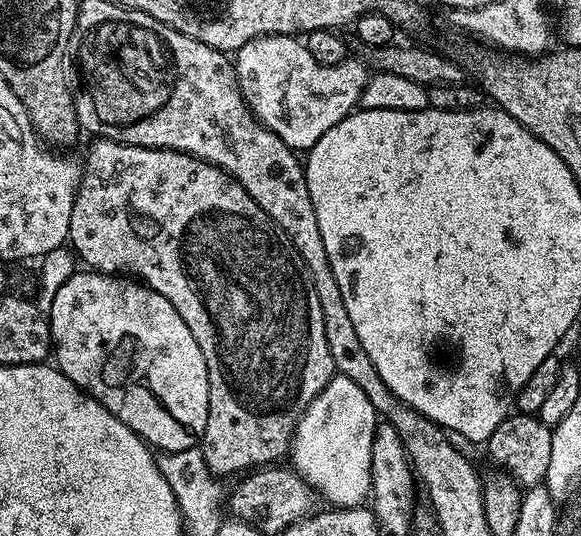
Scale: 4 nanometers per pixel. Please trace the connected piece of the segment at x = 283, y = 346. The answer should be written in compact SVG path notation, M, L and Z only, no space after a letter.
M94 138L92 142L89 152L86 153L85 159L83 158L81 183L77 186L77 196L71 209L68 242L76 258L86 268L95 271L124 273L126 276L136 277L155 293L167 297L167 301L175 305L175 313L179 313L179 317L187 321L187 329L191 329L195 341L199 341L199 349L203 349L203 361L207 361L209 412L205 437L201 440L199 448L206 459L210 474L214 477L237 474L240 476L242 473L276 464L280 460L277 458L284 451L286 454L290 450L297 420L309 408L313 398L333 380L335 374L331 353L327 349L327 333L323 333L323 309L319 309L319 297L315 297L315 285L311 285L311 277L299 253L289 244L289 238L278 229L275 221L271 221L267 213L263 213L263 209L255 205L251 193L247 193L247 189L243 189L243 185L239 185L237 179L214 163L204 163L186 151L132 147L110 139Z

